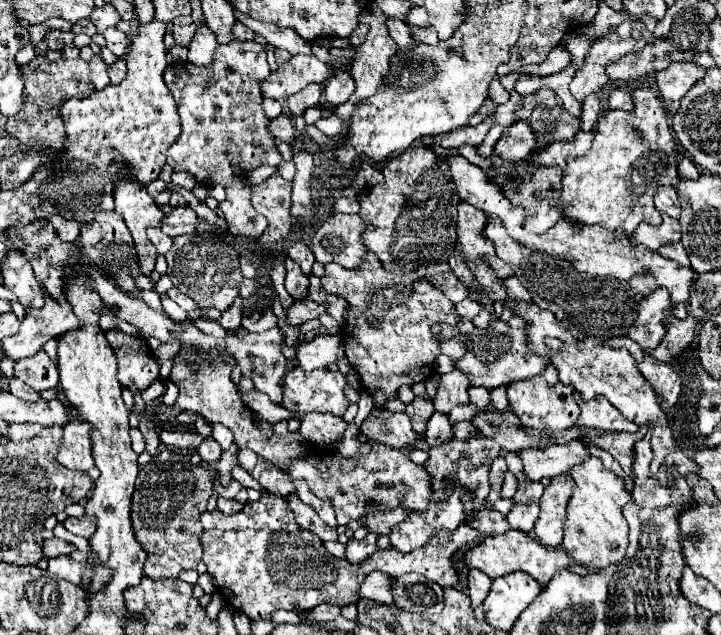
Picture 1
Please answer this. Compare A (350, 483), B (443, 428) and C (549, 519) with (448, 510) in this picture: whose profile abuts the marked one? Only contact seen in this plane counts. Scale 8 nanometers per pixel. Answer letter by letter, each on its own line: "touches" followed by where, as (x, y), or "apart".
A: touches (431, 490)
B: touches (446, 440)
C: apart

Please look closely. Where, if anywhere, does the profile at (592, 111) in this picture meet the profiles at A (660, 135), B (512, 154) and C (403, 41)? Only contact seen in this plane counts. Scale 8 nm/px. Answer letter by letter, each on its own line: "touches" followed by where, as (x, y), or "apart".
A: touches (598, 120)
B: apart
C: apart

